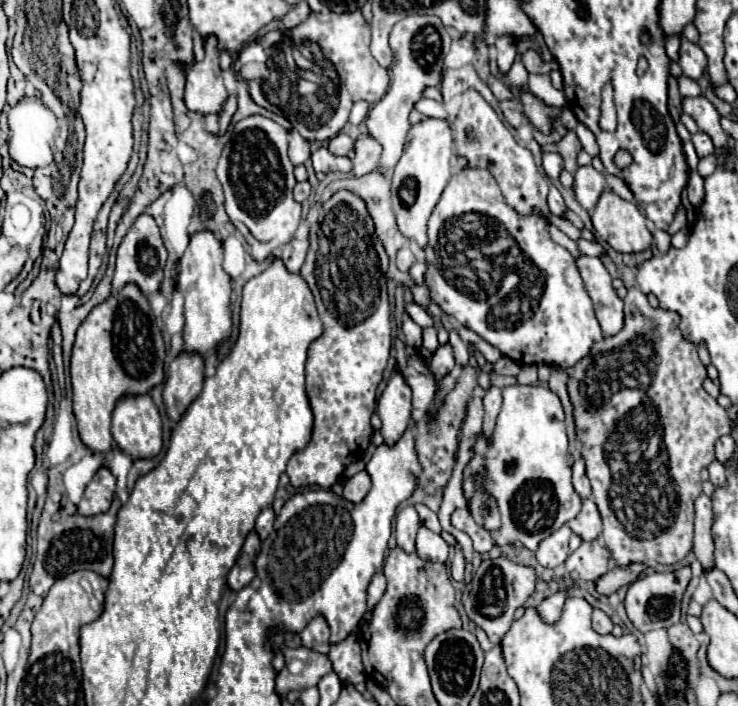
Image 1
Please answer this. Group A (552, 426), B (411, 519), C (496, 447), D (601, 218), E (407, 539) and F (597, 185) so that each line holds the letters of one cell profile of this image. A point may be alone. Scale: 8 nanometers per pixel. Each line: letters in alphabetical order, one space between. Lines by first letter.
A C
B E
D
F

